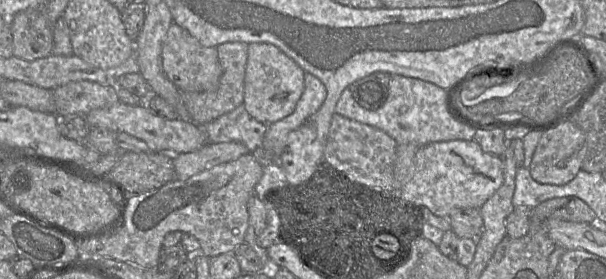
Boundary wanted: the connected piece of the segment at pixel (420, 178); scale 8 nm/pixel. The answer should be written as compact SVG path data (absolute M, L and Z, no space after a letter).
M474 140L434 142L418 147L414 158L414 174L398 190L398 197L424 206L436 216L449 217L455 210L480 209L503 181L500 157L484 152Z

